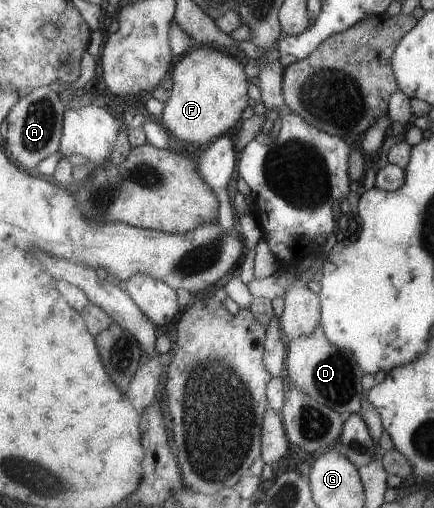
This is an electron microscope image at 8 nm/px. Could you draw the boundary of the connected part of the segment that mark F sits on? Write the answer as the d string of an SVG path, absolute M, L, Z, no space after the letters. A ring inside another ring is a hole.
M203 46L191 49L173 68L172 81L161 125L185 144L206 147L205 143L227 133L247 107L247 77L241 63L215 49Z

